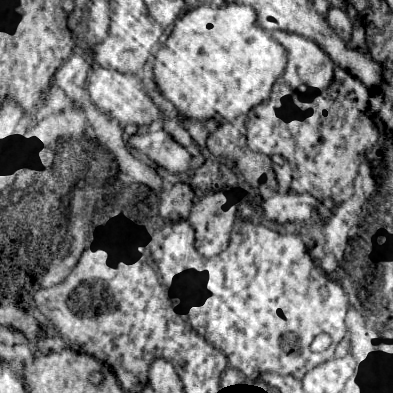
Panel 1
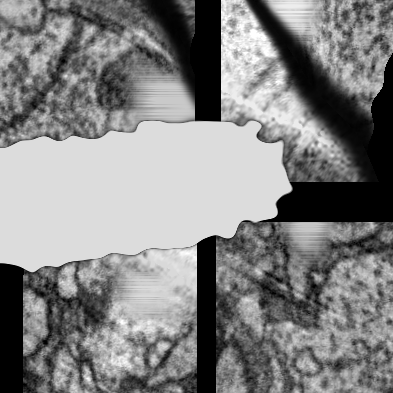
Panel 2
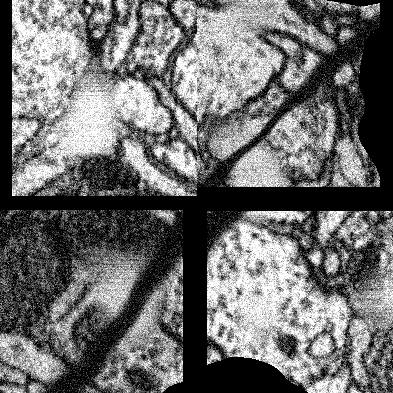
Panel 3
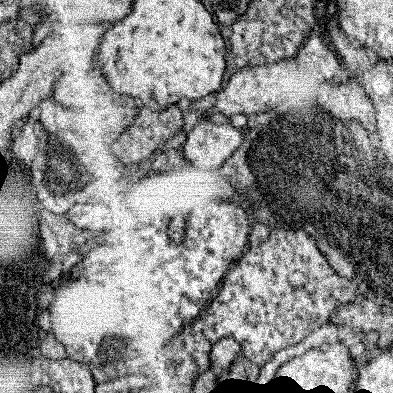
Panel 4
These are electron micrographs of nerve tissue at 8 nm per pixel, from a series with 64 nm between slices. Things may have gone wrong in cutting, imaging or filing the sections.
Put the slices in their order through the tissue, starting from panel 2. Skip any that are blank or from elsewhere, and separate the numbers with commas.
2, 3, 1, 4

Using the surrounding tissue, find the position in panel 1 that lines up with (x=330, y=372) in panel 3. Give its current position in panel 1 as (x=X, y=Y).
(x=330, y=368)

